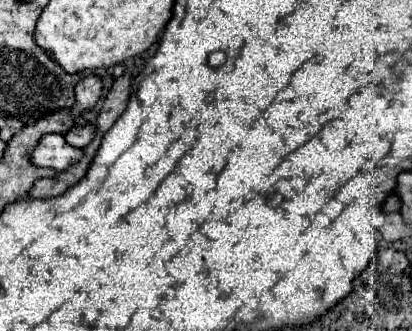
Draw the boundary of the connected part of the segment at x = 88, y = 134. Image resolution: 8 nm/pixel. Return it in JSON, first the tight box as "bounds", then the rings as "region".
{"bounds":[65,125,95,147],"region":[[[75,125],[73,129],[67,131],[65,141],[73,147],[85,147],[93,137],[95,137],[95,127],[93,125]]]}

